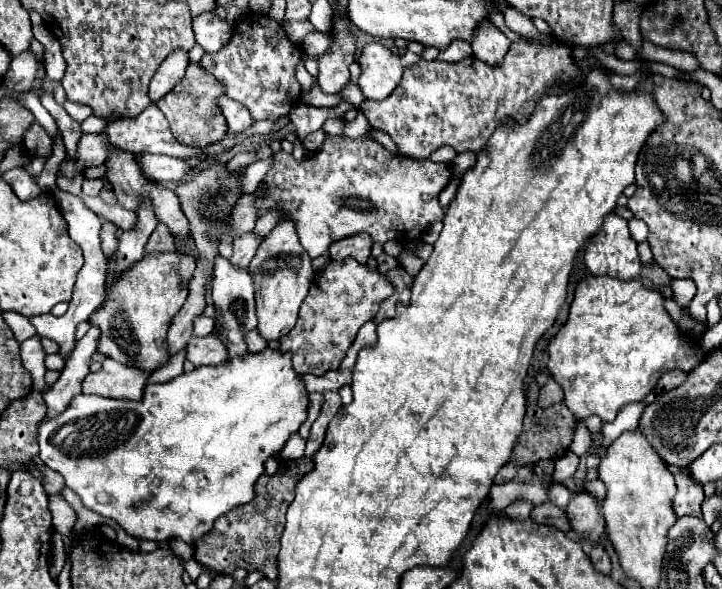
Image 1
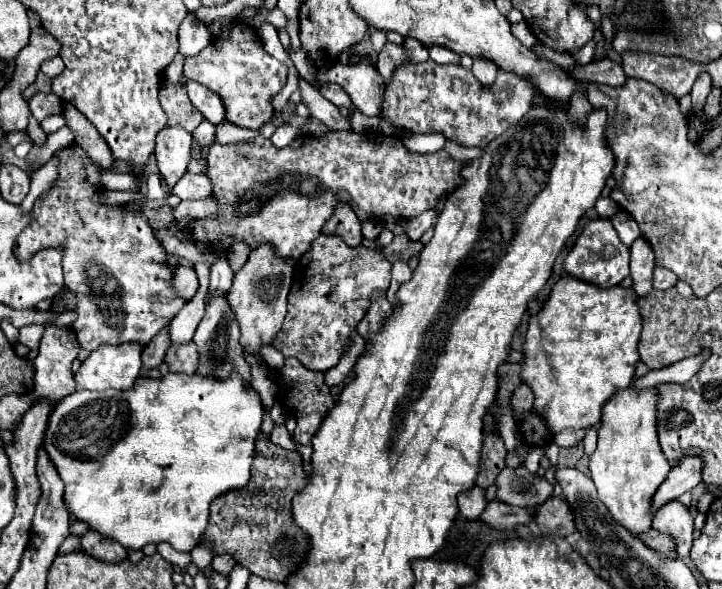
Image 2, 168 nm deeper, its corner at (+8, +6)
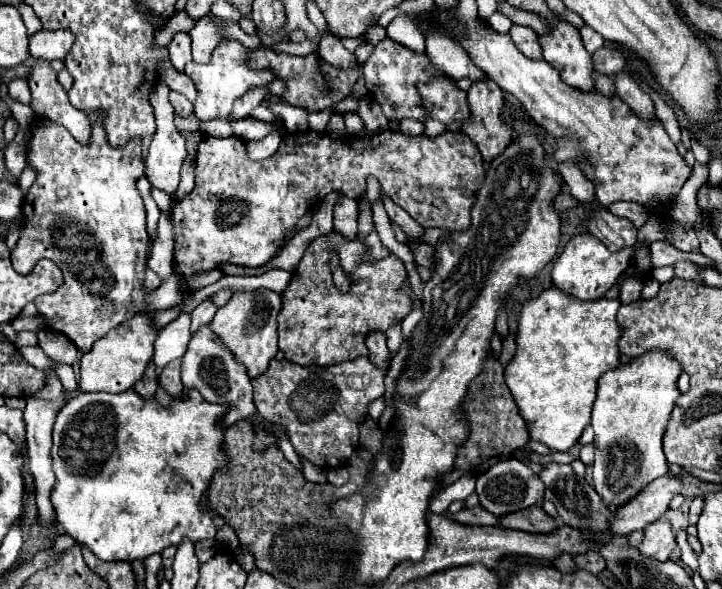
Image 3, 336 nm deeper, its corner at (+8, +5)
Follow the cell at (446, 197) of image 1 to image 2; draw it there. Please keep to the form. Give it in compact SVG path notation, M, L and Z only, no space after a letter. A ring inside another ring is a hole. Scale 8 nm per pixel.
M429 209L421 215L407 219L404 223L404 231L412 241L418 241L421 236L434 225L435 217L437 216L434 209Z

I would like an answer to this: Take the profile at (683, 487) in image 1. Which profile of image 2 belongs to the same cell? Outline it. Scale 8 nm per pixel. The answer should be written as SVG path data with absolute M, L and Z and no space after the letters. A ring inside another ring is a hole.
M671 501L661 507L653 517L653 529L669 535L675 543L675 551L681 559L687 559L693 543L693 515L679 501Z

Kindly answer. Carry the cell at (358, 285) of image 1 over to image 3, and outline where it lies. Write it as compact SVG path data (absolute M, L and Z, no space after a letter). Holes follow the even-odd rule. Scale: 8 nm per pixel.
M337 232L319 236L307 246L287 290L281 294L283 308L277 316L279 350L287 360L301 366L329 366L367 356L365 336L371 330L385 332L393 320L403 320L409 314L411 300L399 290L401 280L407 276L403 262L395 254L381 260L363 260L365 252L365 244L359 240L347 240ZM333 252L343 260L343 270L351 276L349 290L341 290L333 282Z

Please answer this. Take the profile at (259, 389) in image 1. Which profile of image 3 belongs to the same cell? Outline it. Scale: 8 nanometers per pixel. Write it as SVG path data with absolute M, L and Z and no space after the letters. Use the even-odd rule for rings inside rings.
M129 388L129 392L121 392L121 394L107 394L107 392L95 392L95 394L77 394L73 400L69 400L61 412L57 414L57 422L53 426L53 470L57 476L57 484L51 492L51 502L57 514L57 524L59 528L73 536L75 542L85 544L93 550L95 556L99 556L101 560L143 560L155 552L161 552L167 546L179 546L183 542L183 538L189 538L191 542L199 542L199 540L207 540L211 538L211 514L207 512L207 508L203 508L203 500L207 494L207 488L213 480L213 476L217 472L221 472L227 464L229 464L229 456L223 450L223 442L225 442L225 424L223 424L223 416L229 412L227 404L211 404L207 402L197 390L189 390L187 396L177 396L169 402L169 406L161 406L157 402L157 398L143 398L139 396L133 388Z

